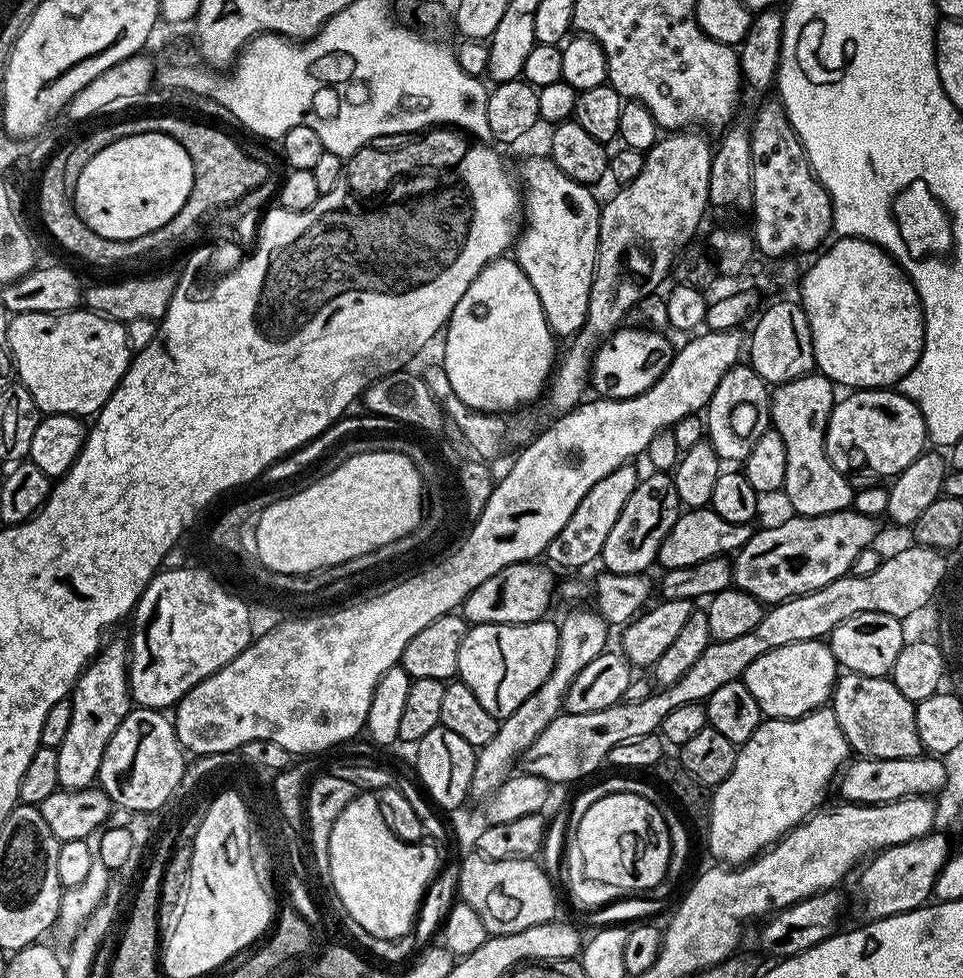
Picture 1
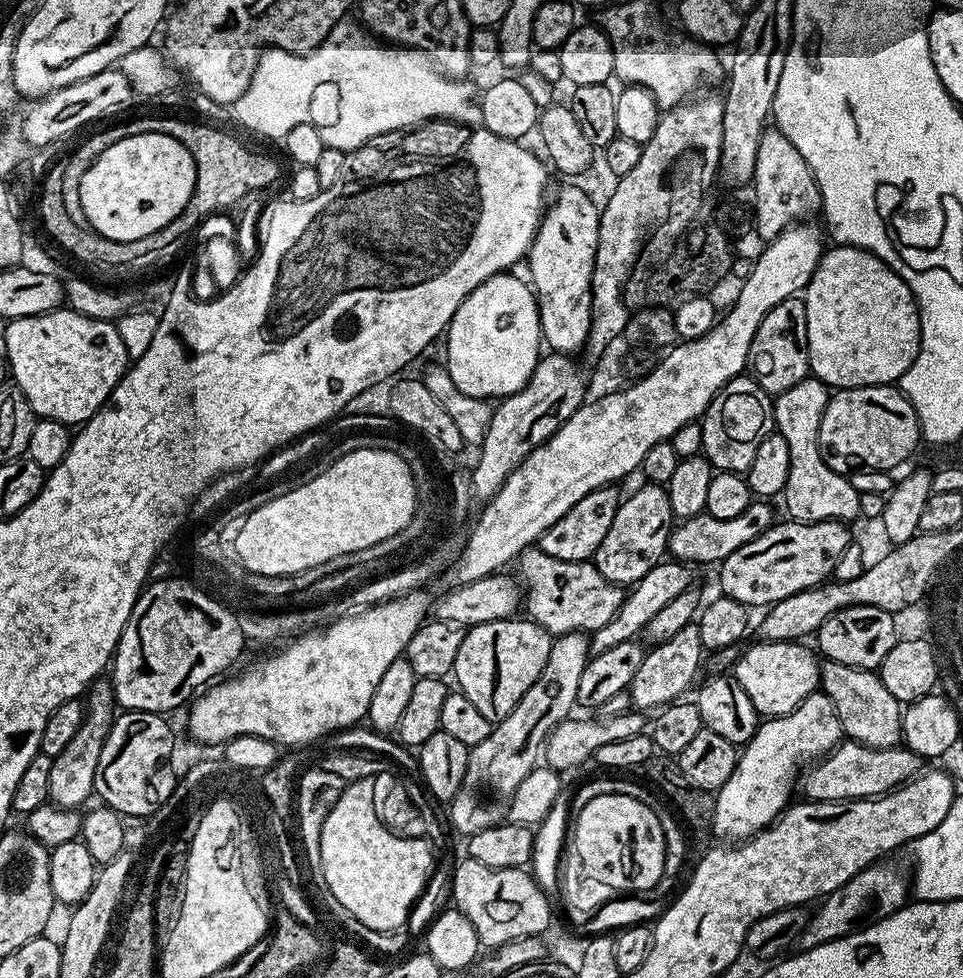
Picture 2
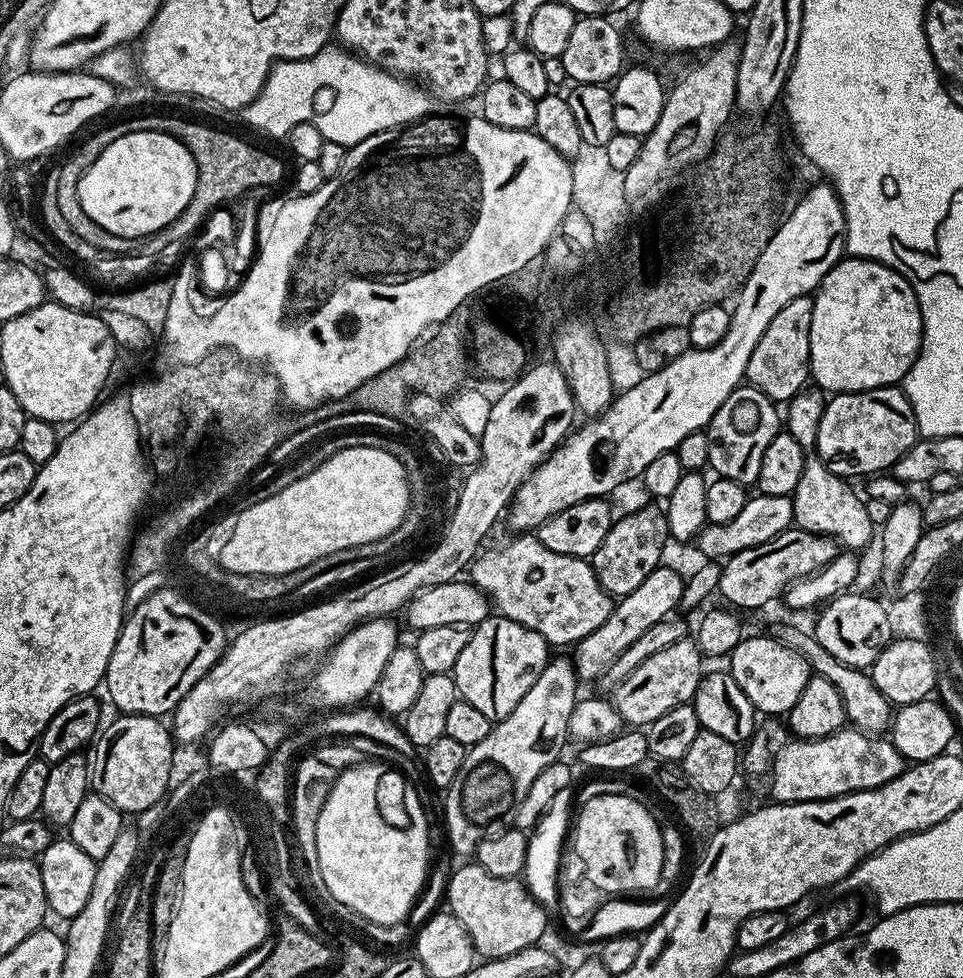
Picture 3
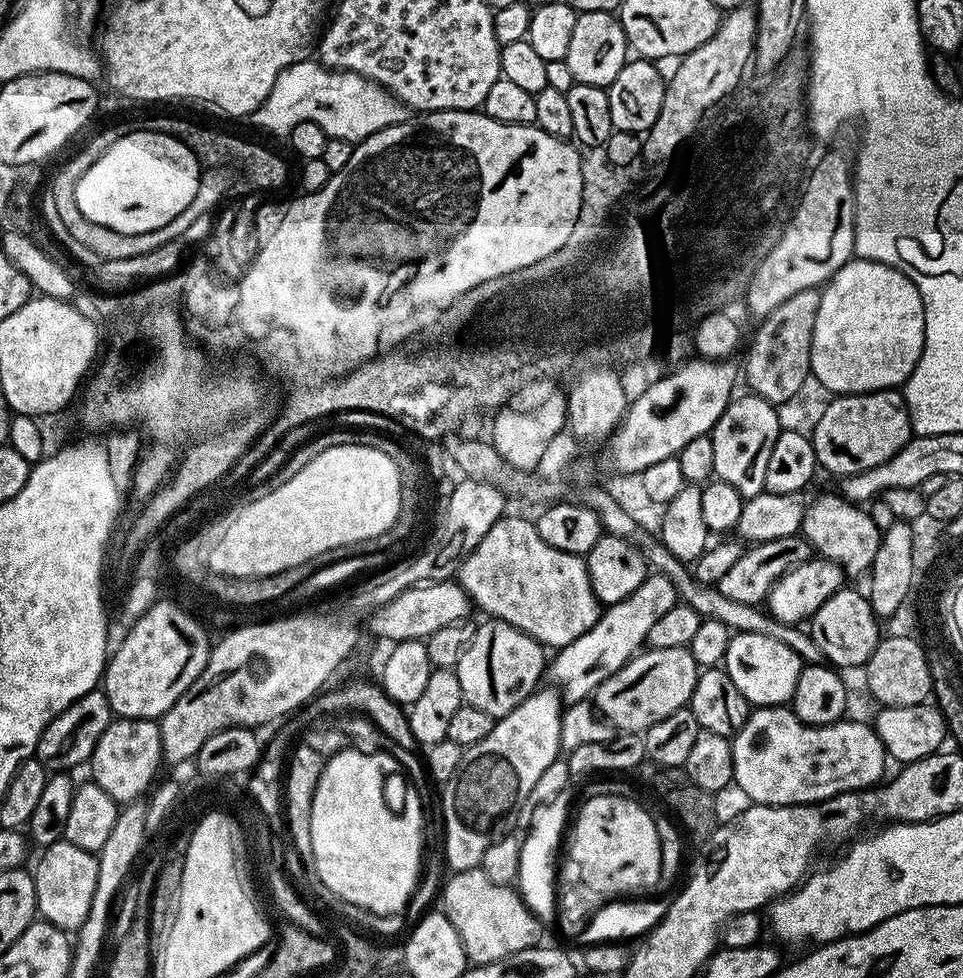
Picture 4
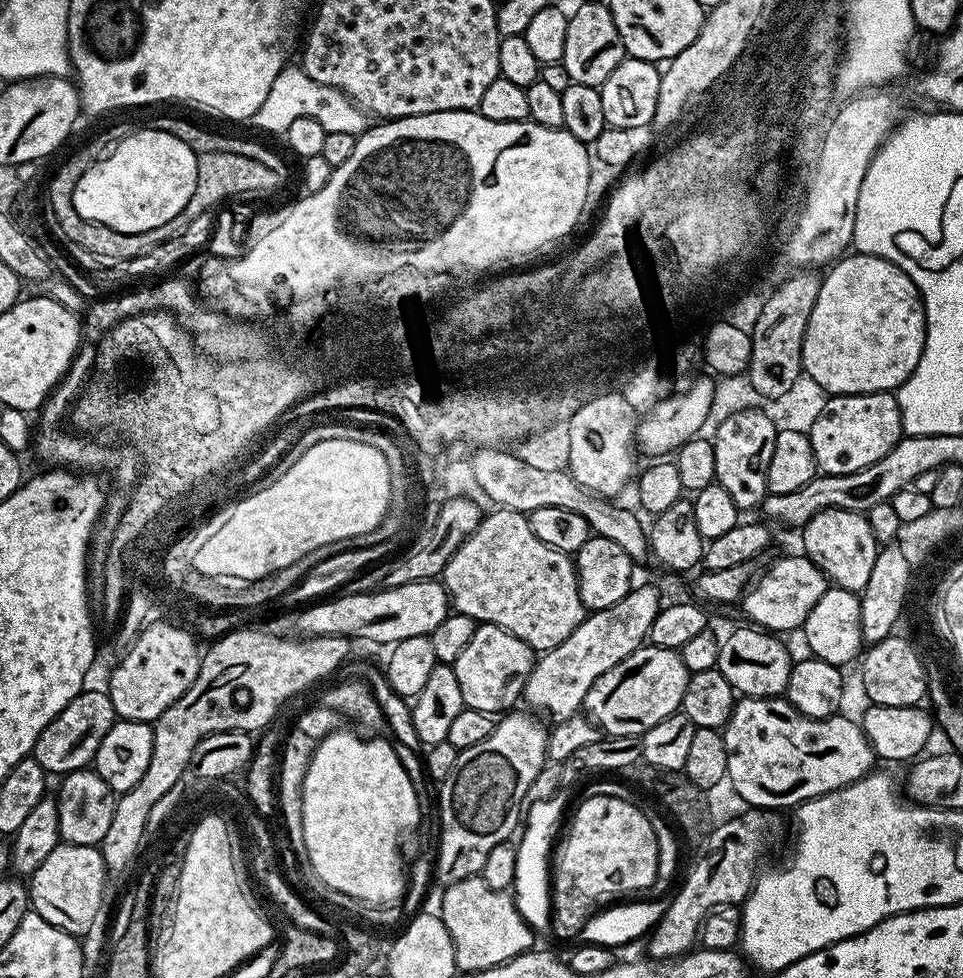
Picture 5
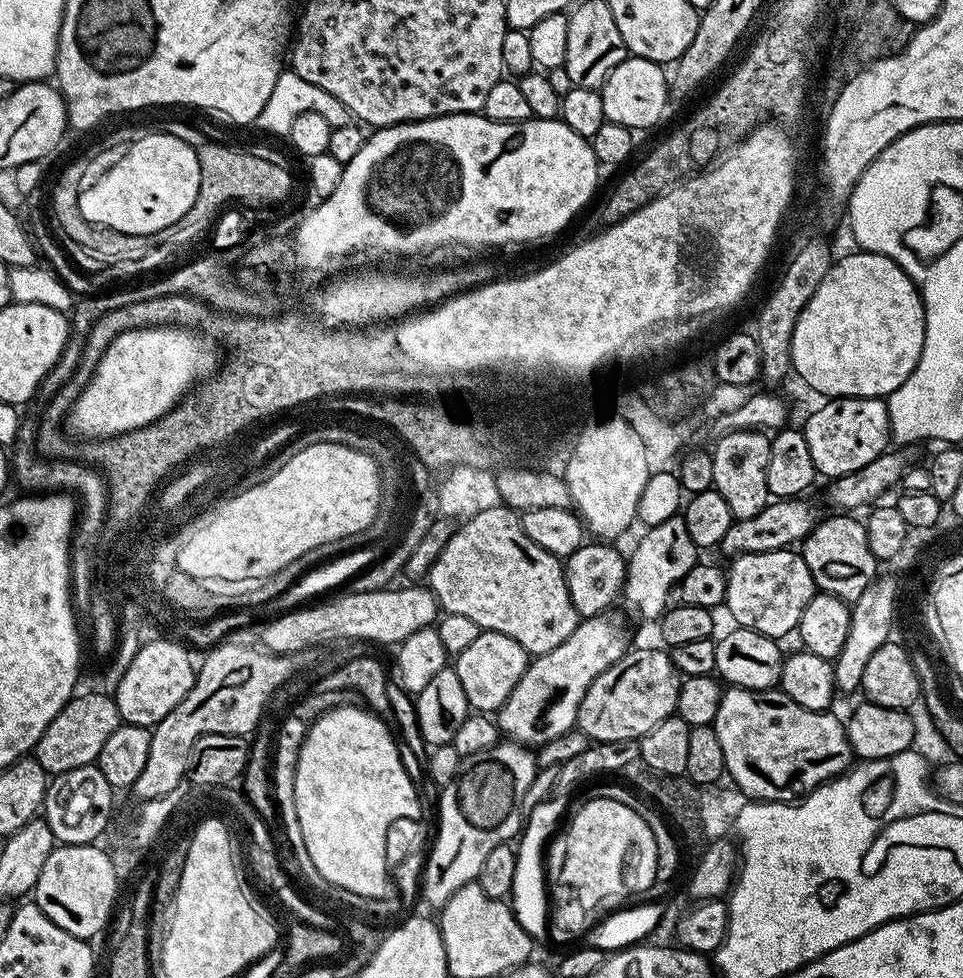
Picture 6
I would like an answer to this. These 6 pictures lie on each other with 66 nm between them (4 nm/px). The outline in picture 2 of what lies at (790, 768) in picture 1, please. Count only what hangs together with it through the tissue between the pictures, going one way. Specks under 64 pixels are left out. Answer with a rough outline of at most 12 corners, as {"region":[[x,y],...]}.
{"region":[[812,692],[765,719],[715,793],[713,833],[743,842],[789,807],[841,740]]}

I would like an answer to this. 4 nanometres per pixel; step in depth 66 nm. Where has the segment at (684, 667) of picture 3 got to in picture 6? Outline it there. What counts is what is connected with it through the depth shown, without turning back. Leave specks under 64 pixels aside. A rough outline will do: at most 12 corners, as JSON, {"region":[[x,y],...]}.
{"region":[[656,648],[594,678],[576,728],[639,740],[676,711],[682,676]]}

